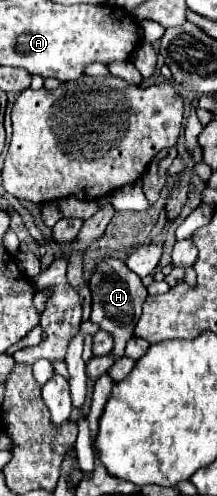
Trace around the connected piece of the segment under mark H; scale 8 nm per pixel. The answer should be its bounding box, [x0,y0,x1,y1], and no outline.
[88,258,148,360]

